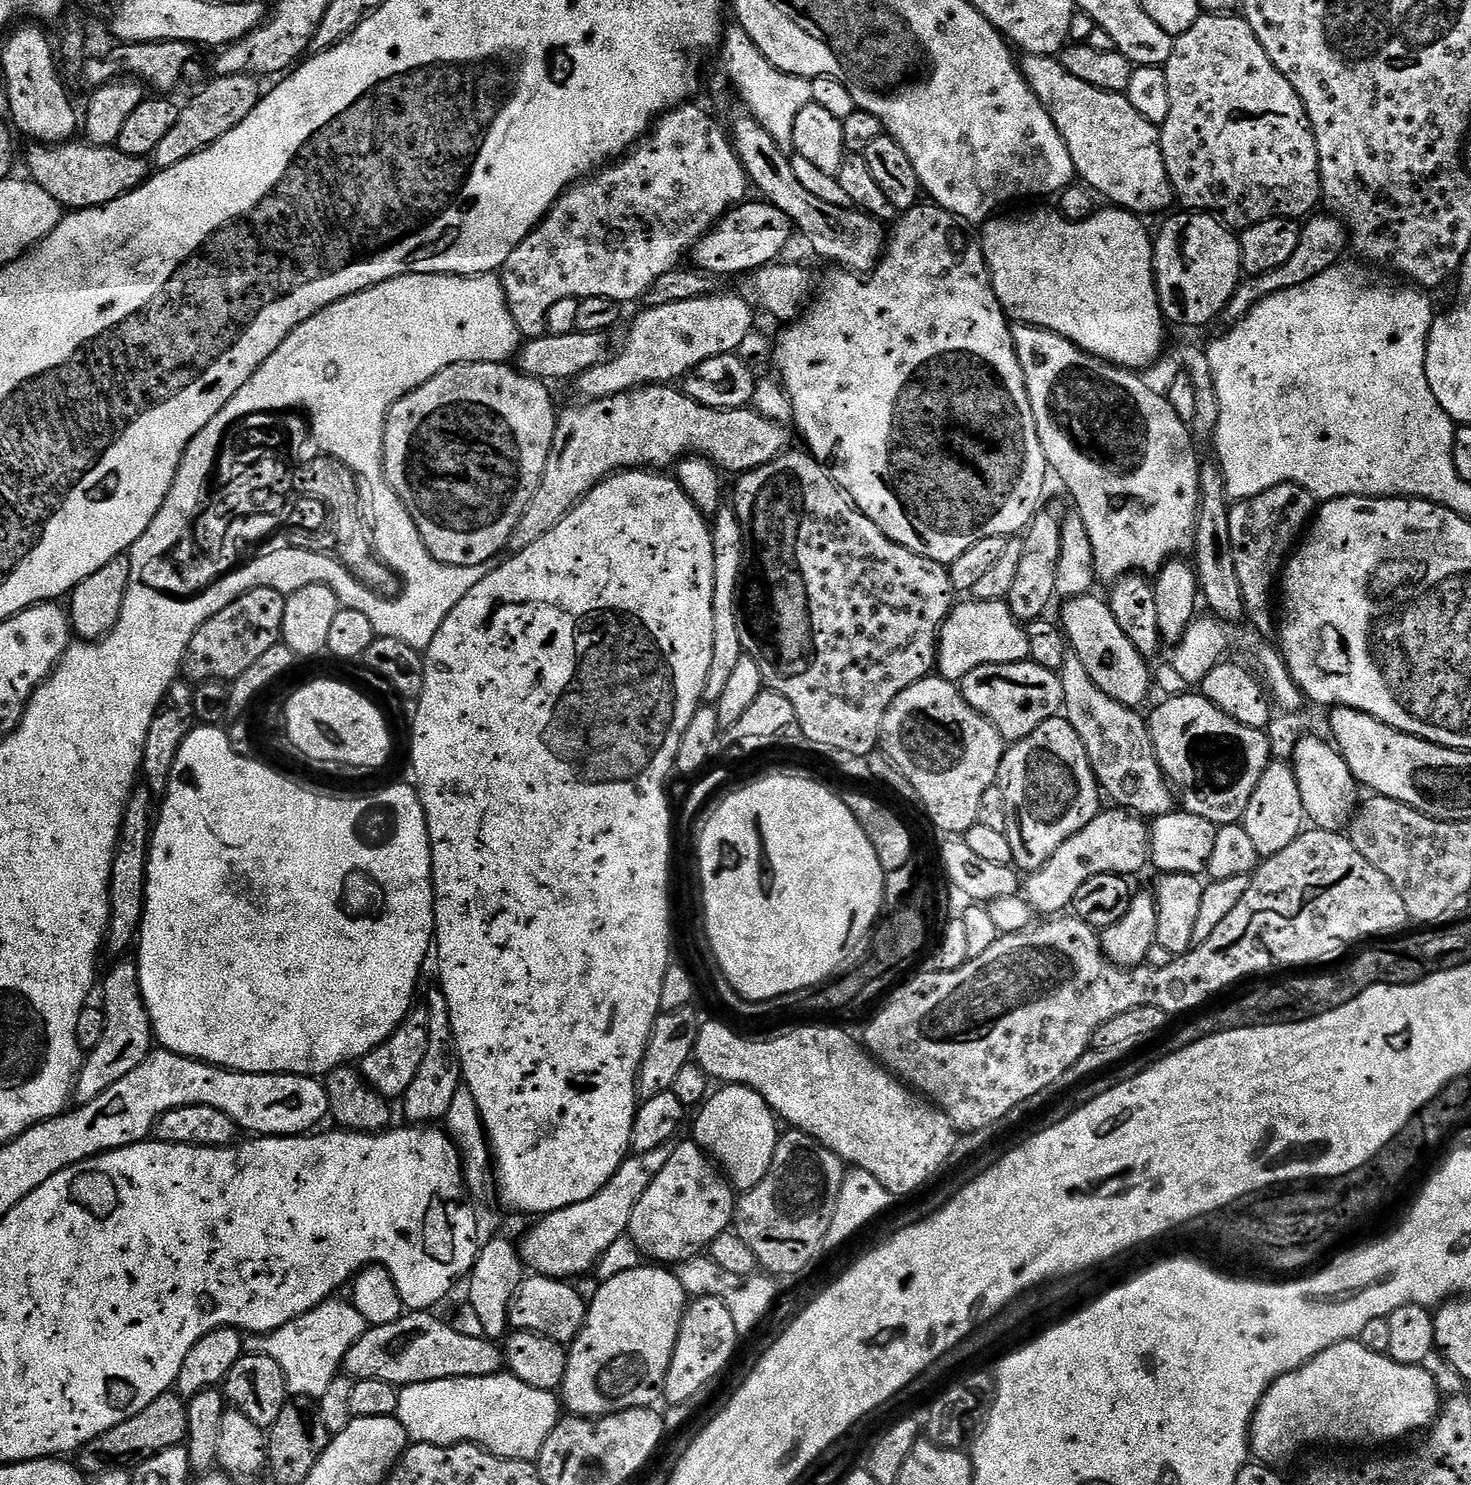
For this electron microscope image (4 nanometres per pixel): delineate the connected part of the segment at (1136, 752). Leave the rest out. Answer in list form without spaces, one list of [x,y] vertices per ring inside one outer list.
[[[1069,650],[1066,654],[1066,662],[1063,663],[1058,675],[1063,682],[1063,715],[1082,739],[1092,772],[1096,776],[1101,791],[1107,797],[1109,795],[1117,803],[1115,804],[1117,807],[1142,818],[1155,818],[1175,811],[1176,796],[1157,760],[1147,719],[1143,715],[1140,716],[1141,713],[1137,709],[1127,708],[1124,704],[1114,701],[1094,683],[1076,652]]]

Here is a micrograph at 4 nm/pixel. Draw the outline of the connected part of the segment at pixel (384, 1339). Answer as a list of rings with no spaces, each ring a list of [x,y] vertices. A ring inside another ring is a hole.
[[[412,1310],[392,1323],[371,1325],[345,1354],[343,1371],[355,1381],[375,1378],[390,1382],[397,1388],[456,1377],[490,1377],[503,1371],[503,1349],[495,1341],[480,1334],[458,1332],[434,1315],[428,1310]]]

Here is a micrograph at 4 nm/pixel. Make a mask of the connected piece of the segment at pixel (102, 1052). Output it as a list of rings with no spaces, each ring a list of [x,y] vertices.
[[[128,958],[121,959],[108,972],[108,977],[103,977],[104,1001],[102,1007],[106,1018],[106,1031],[102,1034],[102,1042],[94,1046],[92,1052],[83,1057],[80,1072],[76,1076],[74,1085],[74,1100],[77,1105],[89,1104],[98,1098],[114,1082],[126,1078],[134,1066],[138,1066],[146,1059],[154,1048],[152,1023],[140,993],[140,969]]]

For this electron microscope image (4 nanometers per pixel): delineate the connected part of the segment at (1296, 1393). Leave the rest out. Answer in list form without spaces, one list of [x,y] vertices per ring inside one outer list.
[[[1359,1339],[1343,1340],[1318,1354],[1313,1360],[1307,1360],[1298,1370],[1294,1370],[1285,1376],[1279,1376],[1274,1383],[1266,1390],[1262,1402],[1256,1408],[1256,1413],[1252,1419],[1252,1430],[1250,1433],[1250,1452],[1259,1463],[1269,1466],[1281,1466],[1287,1462],[1291,1456],[1299,1454],[1303,1448],[1308,1448],[1311,1444],[1320,1444],[1325,1440],[1328,1444],[1388,1444],[1391,1440],[1400,1440],[1403,1436],[1408,1436],[1411,1432],[1427,1430],[1432,1427],[1432,1421],[1440,1415],[1442,1407],[1442,1395],[1436,1389],[1436,1380],[1427,1372],[1427,1367],[1419,1364],[1399,1364],[1394,1362],[1391,1356],[1374,1354],[1374,1350],[1366,1350]]]

